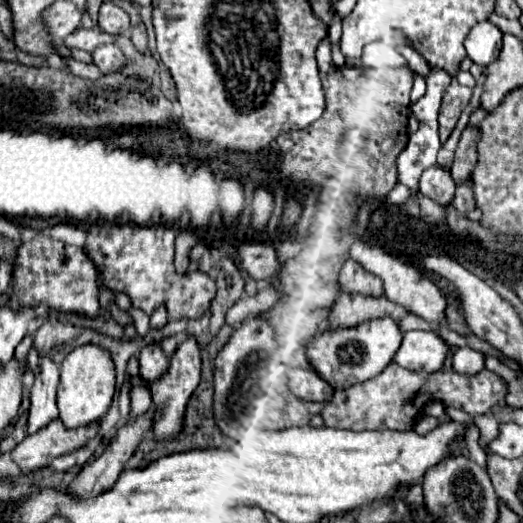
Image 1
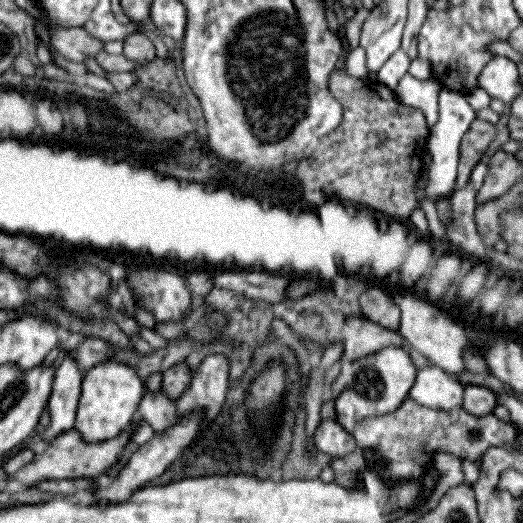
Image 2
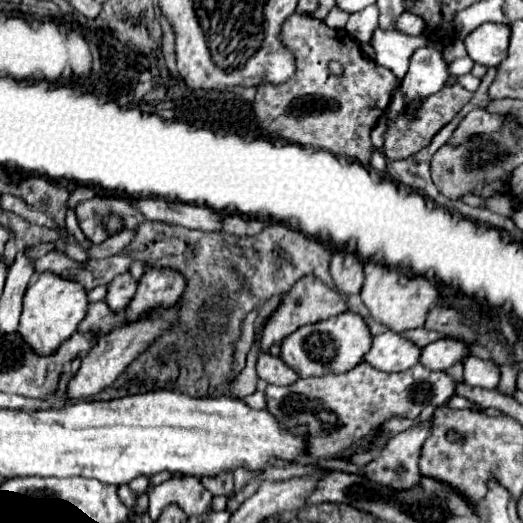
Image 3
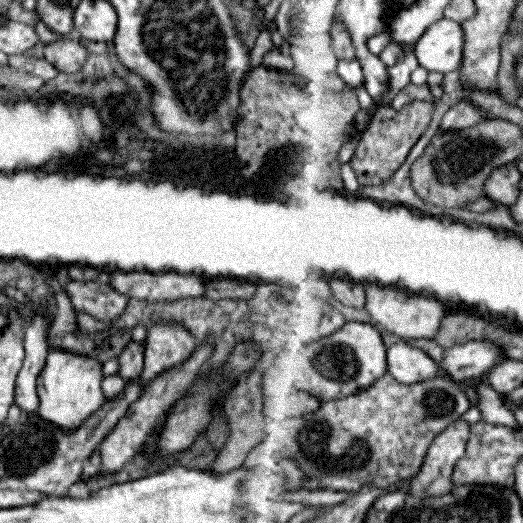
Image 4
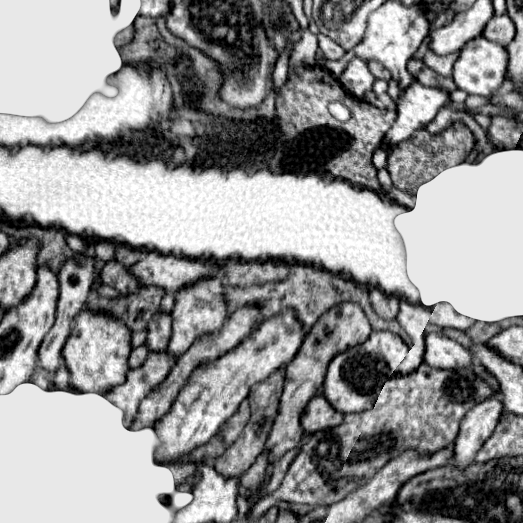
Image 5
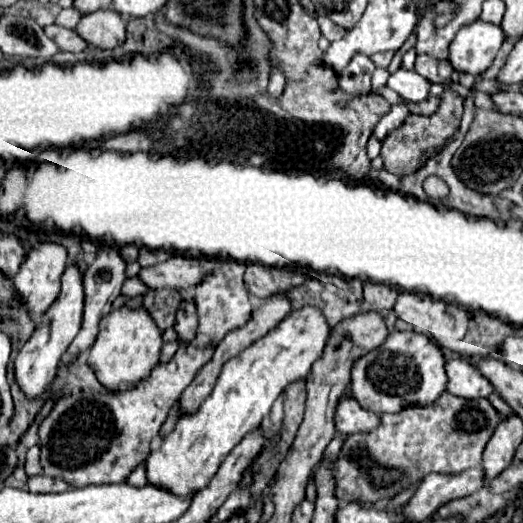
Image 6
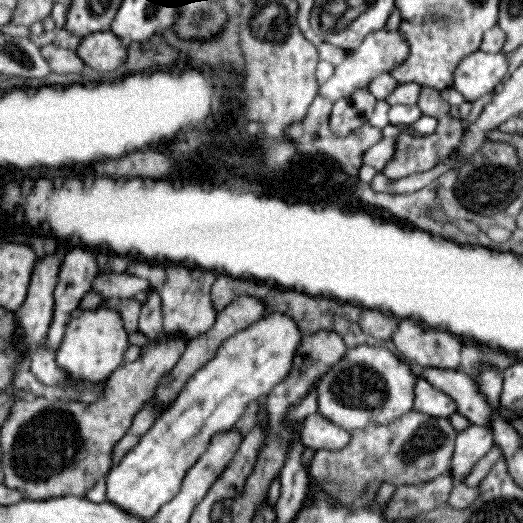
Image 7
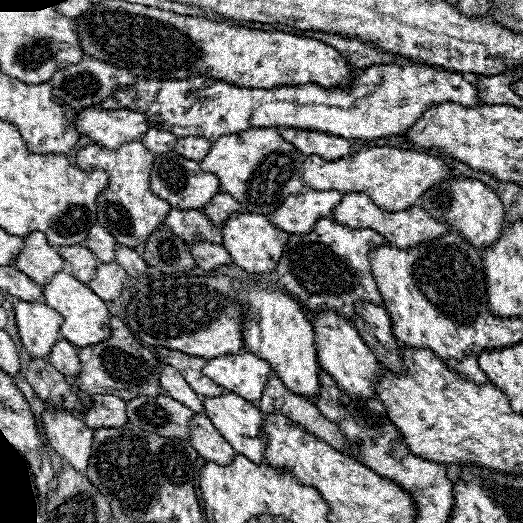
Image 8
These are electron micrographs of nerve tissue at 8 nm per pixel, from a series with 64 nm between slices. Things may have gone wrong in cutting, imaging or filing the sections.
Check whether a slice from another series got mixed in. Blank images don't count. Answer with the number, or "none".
8

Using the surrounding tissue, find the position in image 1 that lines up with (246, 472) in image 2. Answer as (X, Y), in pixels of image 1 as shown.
(228, 439)

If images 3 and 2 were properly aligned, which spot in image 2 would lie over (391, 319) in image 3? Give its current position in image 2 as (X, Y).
(435, 357)

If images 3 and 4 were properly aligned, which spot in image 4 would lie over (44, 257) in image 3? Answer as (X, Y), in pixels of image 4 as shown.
(49, 344)

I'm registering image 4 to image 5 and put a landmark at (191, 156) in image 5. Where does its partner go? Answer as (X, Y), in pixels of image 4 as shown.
(146, 170)

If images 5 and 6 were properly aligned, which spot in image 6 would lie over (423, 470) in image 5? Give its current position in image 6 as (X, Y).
(445, 502)

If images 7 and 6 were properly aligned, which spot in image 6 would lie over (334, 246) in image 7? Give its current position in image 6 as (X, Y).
(340, 219)

